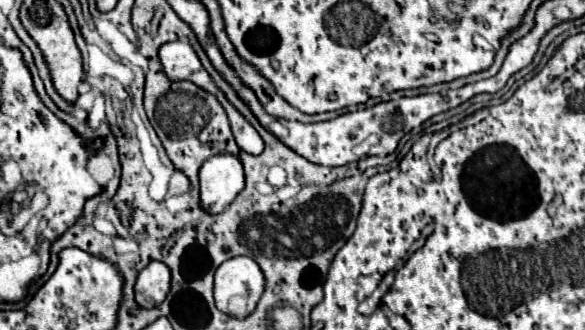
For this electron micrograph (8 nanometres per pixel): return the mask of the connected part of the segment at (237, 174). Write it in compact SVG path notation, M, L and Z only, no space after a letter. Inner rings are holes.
M220 153L200 169L200 199L210 213L220 213L244 189L244 167L236 155Z

